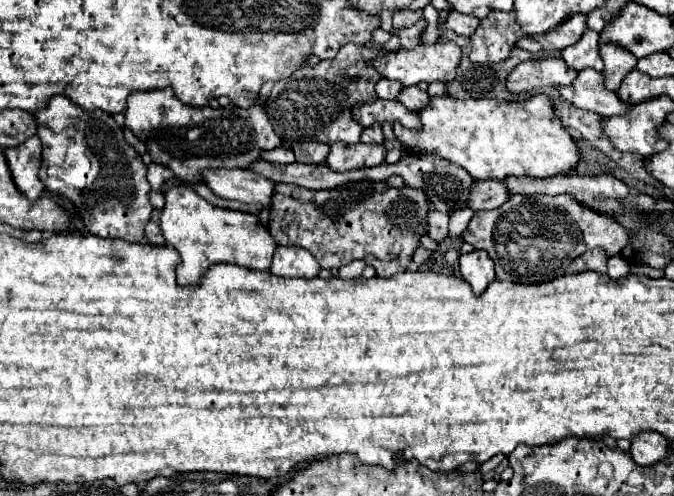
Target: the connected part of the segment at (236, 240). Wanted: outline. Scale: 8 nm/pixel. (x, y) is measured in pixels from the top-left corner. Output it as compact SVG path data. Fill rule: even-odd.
M172 185L164 193L164 209L160 213L160 229L166 239L178 253L180 263L176 267L178 279L182 283L198 283L206 269L214 263L234 263L250 269L266 271L270 267L276 241L260 225L258 215L220 209L204 201L194 193L194 189L184 185Z

